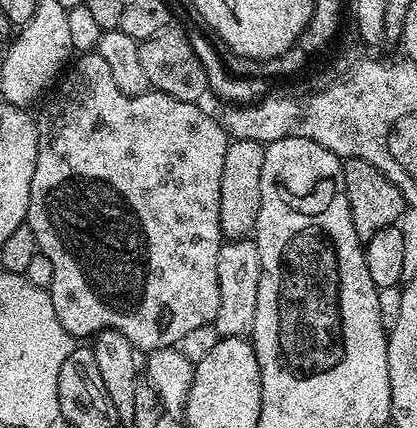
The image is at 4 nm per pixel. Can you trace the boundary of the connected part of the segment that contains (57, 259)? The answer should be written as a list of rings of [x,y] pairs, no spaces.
[[[97,51],[75,56],[72,64],[65,70],[64,76],[57,82],[57,89],[58,94],[55,95],[54,102],[43,111],[42,118],[39,116],[36,121],[38,127],[36,171],[32,171],[32,195],[28,199],[28,211],[26,212],[26,224],[29,225],[32,233],[35,235],[35,240],[38,243],[38,252],[44,254],[48,259],[52,259],[53,281],[48,292],[52,299],[52,305],[56,307],[57,318],[64,323],[64,329],[75,339],[81,339],[81,337],[90,339],[100,331],[115,329],[120,331],[120,335],[124,335],[124,339],[128,339],[128,343],[132,343],[135,350],[138,351],[143,351],[142,349],[153,351],[155,349],[168,349],[177,346],[184,339],[184,335],[188,335],[188,331],[193,331],[195,327],[204,327],[211,324],[216,319],[216,311],[220,311],[220,279],[217,275],[217,267],[220,247],[224,243],[222,228],[220,227],[220,177],[224,175],[224,155],[226,154],[226,146],[228,144],[226,132],[222,129],[222,122],[215,118],[213,121],[201,109],[203,107],[201,104],[193,101],[181,101],[167,93],[151,91],[144,95],[136,95],[135,97],[124,95],[124,91],[120,91],[120,87],[116,87],[116,82],[112,80],[112,70],[108,68],[107,61],[100,59]]]

